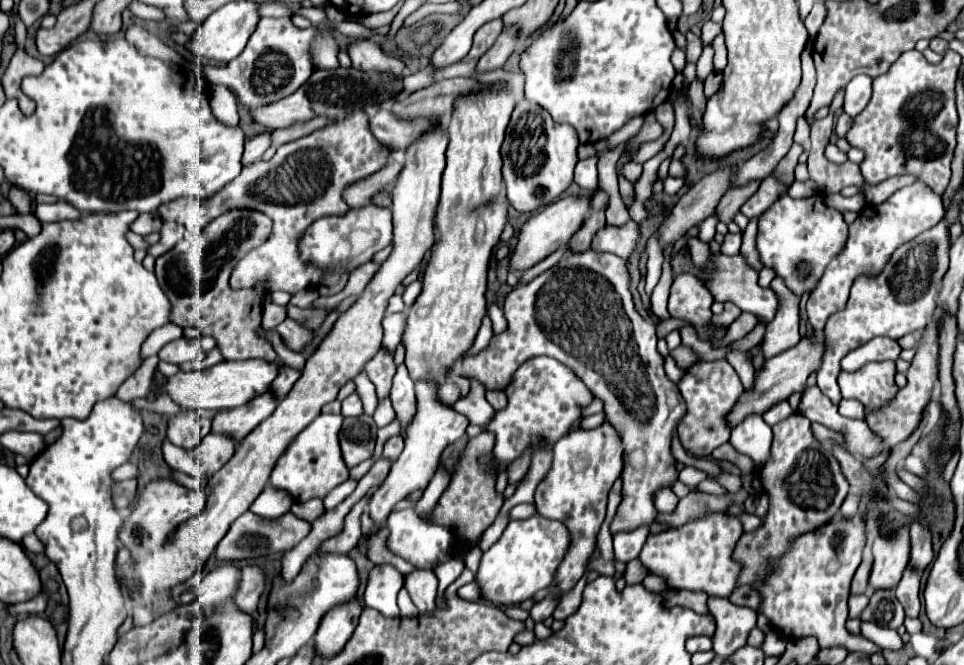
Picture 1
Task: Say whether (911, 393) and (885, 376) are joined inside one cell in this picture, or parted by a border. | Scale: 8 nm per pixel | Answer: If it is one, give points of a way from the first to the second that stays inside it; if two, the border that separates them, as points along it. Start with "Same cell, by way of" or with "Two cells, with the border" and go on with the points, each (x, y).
Two cells, with the border (867, 411), (882, 408), (882, 406), (885, 406), (889, 401), (891, 401), (891, 399), (893, 399), (893, 397), (895, 397), (897, 391), (900, 389)

